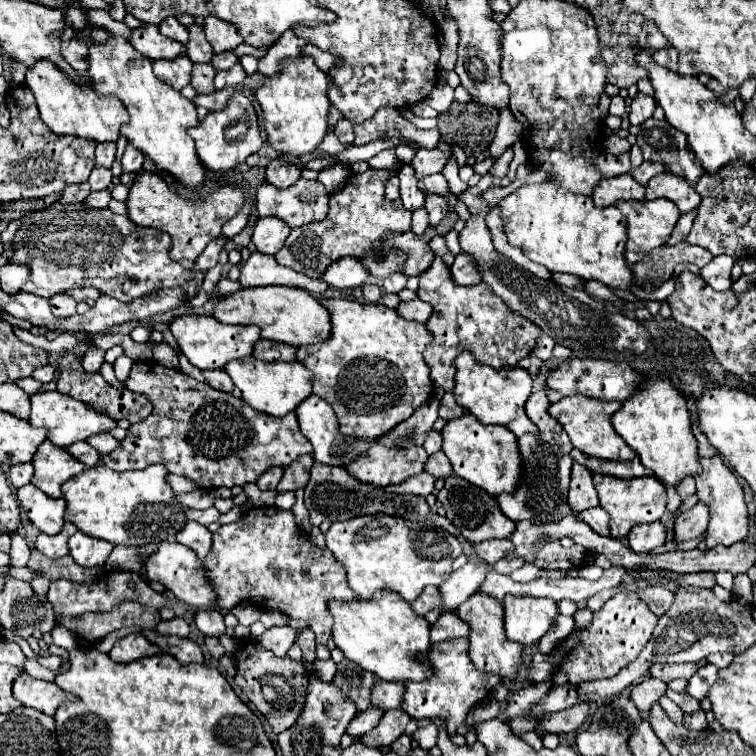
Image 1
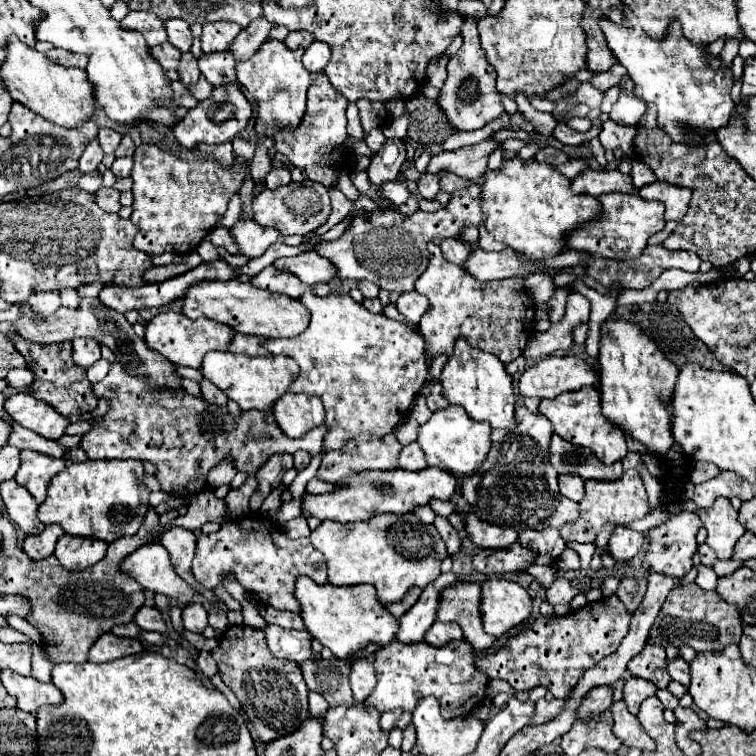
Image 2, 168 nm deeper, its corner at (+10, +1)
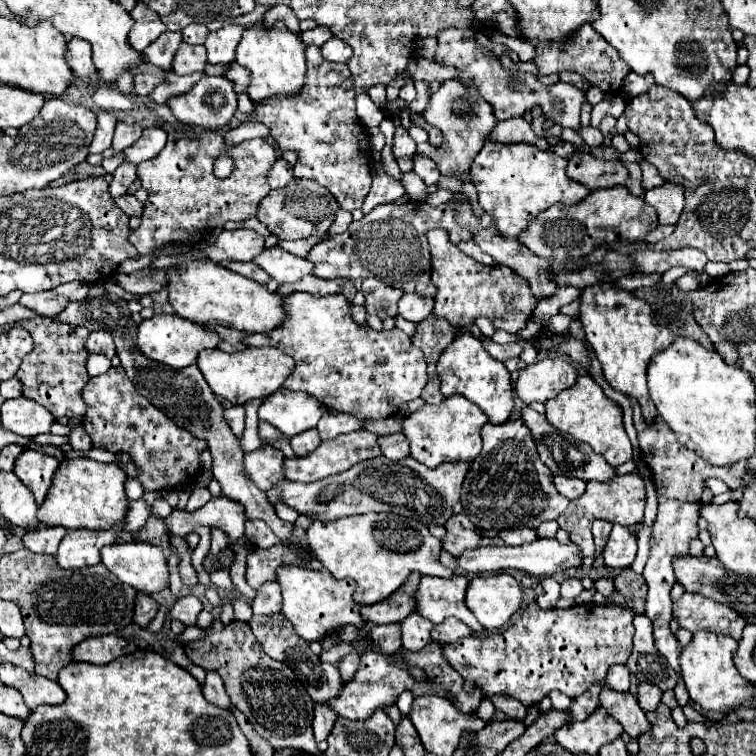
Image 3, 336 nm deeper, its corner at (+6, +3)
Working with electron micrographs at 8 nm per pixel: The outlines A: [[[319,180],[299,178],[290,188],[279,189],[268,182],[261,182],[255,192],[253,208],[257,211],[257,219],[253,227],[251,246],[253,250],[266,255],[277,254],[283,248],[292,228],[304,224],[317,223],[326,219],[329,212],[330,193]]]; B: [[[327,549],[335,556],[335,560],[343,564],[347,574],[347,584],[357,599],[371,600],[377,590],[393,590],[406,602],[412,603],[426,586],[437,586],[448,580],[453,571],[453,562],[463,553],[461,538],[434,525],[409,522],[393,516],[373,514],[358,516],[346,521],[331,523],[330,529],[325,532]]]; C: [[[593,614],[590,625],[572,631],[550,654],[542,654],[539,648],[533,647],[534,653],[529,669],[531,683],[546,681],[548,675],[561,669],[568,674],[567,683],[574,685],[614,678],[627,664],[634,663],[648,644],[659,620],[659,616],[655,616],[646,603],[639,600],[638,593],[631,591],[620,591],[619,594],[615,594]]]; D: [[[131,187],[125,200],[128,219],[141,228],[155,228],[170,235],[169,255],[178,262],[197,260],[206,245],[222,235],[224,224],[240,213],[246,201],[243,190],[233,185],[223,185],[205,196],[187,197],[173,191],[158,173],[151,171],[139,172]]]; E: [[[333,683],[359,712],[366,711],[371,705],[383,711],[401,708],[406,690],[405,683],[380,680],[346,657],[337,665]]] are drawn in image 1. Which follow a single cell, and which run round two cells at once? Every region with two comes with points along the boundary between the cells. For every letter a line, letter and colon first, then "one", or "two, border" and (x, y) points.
A: two, border (257, 217), (275, 216), (281, 219), (290, 229)
B: one
C: one
D: one
E: two, border (379, 679), (370, 690), (371, 704)

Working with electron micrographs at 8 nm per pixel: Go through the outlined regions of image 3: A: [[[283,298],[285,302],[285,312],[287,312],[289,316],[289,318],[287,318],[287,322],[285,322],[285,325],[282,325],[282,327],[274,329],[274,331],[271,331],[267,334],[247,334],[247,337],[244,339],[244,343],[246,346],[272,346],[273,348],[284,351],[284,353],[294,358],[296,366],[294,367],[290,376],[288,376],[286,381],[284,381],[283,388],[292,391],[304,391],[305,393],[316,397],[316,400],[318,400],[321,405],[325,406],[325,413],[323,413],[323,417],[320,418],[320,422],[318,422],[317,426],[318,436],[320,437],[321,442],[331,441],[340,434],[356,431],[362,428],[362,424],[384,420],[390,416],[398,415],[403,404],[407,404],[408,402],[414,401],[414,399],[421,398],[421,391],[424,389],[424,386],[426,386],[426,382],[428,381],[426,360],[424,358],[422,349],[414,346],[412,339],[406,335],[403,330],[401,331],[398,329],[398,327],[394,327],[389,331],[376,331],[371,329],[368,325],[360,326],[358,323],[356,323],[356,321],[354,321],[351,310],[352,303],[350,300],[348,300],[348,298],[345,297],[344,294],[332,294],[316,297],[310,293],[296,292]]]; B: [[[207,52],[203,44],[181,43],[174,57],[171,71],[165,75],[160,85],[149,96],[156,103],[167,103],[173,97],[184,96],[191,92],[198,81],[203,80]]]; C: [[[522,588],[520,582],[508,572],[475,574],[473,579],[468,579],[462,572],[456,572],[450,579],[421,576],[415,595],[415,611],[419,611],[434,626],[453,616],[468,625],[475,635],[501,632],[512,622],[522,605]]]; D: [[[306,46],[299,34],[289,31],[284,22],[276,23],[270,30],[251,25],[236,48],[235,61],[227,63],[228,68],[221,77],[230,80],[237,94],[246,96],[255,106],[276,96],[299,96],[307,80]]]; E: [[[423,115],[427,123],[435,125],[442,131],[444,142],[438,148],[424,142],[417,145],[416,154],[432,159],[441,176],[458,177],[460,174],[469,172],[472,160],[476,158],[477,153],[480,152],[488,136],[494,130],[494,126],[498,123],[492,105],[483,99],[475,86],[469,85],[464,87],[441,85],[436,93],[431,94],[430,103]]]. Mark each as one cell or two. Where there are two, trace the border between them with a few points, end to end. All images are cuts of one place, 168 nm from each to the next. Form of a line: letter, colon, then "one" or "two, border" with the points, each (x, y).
A: two, border (326, 409), (351, 415), (361, 424)
B: two, border (171, 69), (178, 75), (185, 75), (195, 71), (202, 72)
C: two, border (471, 579), (466, 589), (464, 602), (486, 632)
D: two, border (235, 61), (241, 64), (251, 75), (246, 95)
E: one

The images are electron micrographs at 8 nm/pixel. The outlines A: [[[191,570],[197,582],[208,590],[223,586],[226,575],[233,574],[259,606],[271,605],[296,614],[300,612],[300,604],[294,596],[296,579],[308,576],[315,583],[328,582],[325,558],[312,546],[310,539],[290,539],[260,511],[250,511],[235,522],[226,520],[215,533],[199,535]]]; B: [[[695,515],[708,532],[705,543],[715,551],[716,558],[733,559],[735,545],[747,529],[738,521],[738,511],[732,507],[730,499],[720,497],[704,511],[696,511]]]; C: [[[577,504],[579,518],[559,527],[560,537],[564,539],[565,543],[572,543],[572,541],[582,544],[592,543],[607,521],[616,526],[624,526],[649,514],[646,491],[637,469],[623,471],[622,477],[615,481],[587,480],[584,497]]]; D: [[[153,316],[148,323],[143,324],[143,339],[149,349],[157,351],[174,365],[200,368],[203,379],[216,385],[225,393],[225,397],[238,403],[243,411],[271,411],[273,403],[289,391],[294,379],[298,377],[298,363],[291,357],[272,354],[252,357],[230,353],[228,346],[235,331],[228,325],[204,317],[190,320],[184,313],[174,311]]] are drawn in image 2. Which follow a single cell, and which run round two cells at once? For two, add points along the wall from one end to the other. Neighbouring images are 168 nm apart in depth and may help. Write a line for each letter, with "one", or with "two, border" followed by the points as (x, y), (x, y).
A: one
B: one
C: one
D: two, border (227, 350), (210, 350), (202, 358), (200, 368)

